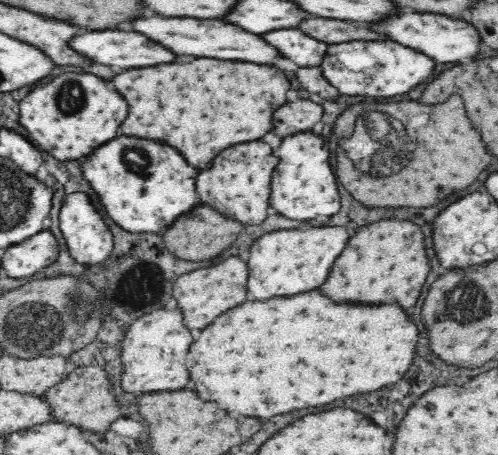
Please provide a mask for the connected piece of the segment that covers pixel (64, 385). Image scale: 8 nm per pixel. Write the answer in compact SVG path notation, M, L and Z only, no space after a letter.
M98 365L86 366L86 368L76 368L68 371L68 376L49 388L41 399L48 403L50 408L50 420L58 422L68 422L72 426L79 428L84 433L104 432L108 426L120 418L120 408L110 390L106 388L106 376L104 370L98 368Z

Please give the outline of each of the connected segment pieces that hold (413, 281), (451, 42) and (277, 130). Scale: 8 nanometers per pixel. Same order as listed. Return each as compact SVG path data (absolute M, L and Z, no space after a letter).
M380 220L368 226L362 226L350 240L344 252L336 258L326 282L320 286L322 294L336 304L350 302L350 304L398 304L400 308L416 306L420 298L420 290L428 276L428 258L424 254L422 232L412 222L396 222L396 220Z
M404 14L400 20L392 20L392 24L384 24L386 34L392 40L408 44L436 62L458 62L464 58L474 58L482 52L482 36L470 22L460 22L444 14Z
M296 100L280 106L272 114L272 124L274 124L274 134L280 138L292 136L296 132L306 132L312 130L316 122L320 122L323 117L323 108L319 104L314 104L310 100Z

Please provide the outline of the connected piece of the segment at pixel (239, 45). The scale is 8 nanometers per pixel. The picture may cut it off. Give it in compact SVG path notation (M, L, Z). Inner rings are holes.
M144 18L136 20L134 28L140 32L148 32L148 36L156 36L160 44L168 44L174 52L182 56L204 56L204 58L218 58L218 60L242 60L254 64L272 66L282 60L282 54L276 46L270 46L262 36L248 32L236 24L222 22L222 20L200 20L200 18Z

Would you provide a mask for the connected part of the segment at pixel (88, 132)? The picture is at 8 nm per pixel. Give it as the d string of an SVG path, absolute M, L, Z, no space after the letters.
M62 74L58 78L53 78L50 84L36 88L20 102L18 122L30 134L30 138L56 160L80 160L92 154L94 148L98 148L100 144L118 136L120 120L124 120L126 110L128 108L124 108L124 100L120 100L116 92L108 90L106 82L102 82L100 78L92 74Z

